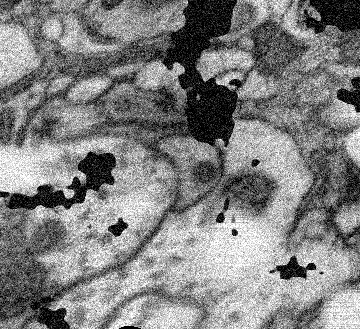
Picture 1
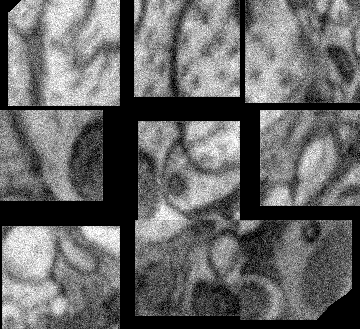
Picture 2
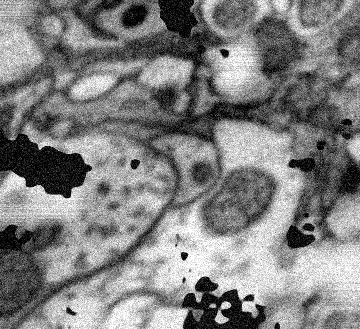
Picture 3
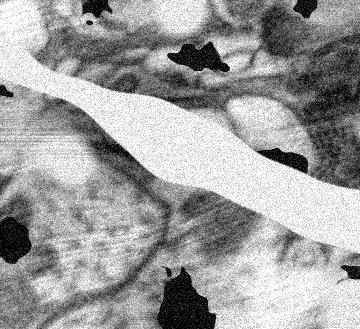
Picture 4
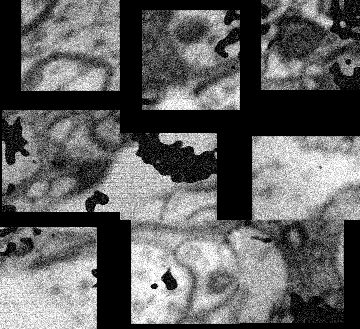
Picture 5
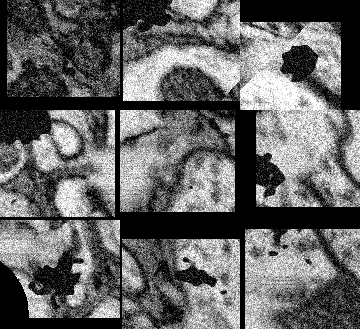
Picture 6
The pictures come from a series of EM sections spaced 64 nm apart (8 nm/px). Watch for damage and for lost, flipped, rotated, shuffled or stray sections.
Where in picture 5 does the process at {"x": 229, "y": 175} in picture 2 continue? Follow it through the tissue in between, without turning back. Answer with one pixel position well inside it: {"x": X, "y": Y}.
{"x": 218, "y": 273}

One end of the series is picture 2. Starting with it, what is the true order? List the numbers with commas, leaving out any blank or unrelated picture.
2, 6, 3, 1, 4, 5

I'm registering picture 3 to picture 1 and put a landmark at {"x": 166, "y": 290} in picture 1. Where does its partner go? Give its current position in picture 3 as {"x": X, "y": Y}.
{"x": 164, "y": 290}

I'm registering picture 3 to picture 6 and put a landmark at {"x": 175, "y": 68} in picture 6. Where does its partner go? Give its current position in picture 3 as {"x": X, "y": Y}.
{"x": 275, "y": 187}

